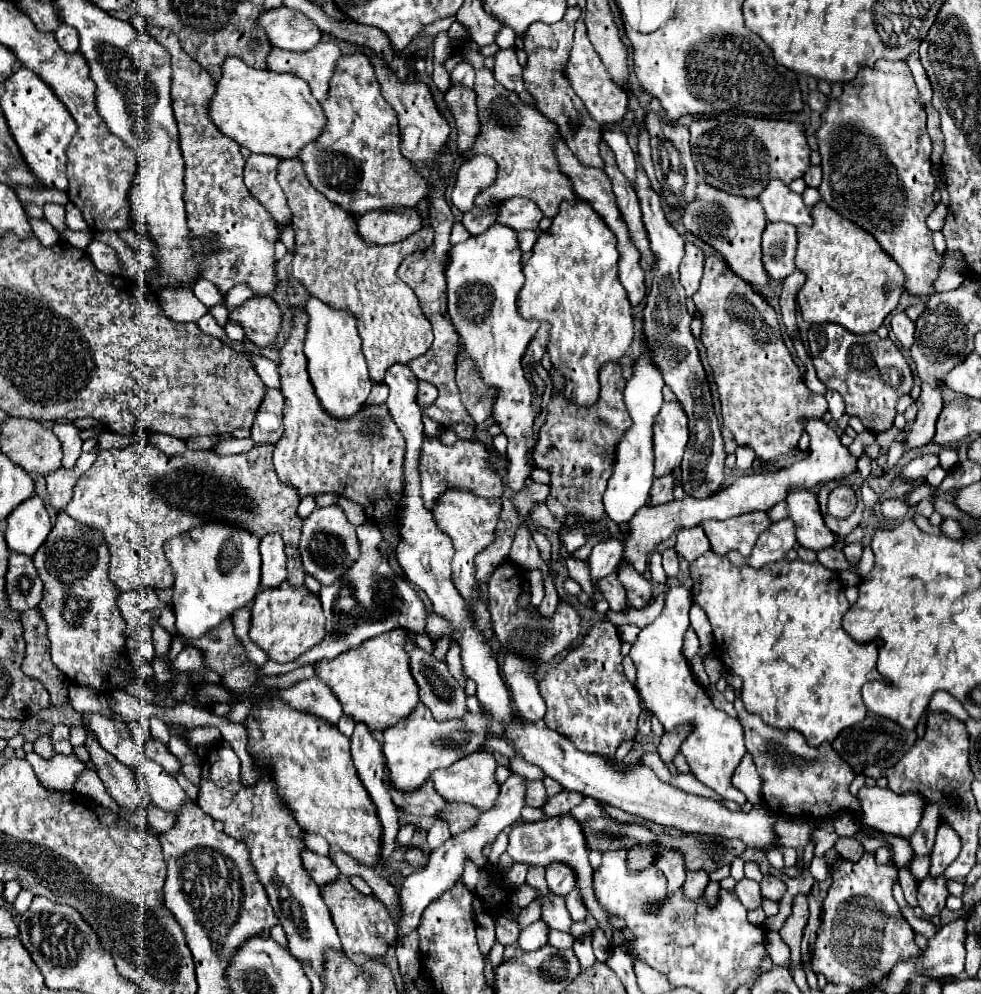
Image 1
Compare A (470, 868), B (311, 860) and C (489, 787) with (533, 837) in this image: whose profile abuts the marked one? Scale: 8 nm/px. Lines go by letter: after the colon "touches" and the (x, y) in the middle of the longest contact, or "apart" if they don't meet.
A: apart
B: apart
C: apart

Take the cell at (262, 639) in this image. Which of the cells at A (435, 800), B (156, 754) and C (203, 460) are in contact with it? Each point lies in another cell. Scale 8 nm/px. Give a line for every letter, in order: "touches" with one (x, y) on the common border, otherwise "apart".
A: apart
B: apart
C: touches (293, 585)

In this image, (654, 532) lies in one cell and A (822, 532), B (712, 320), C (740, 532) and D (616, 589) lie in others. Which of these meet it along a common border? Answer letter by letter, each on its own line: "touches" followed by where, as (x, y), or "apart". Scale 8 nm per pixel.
A: touches (798, 489)
B: touches (809, 419)
C: touches (734, 516)
D: apart

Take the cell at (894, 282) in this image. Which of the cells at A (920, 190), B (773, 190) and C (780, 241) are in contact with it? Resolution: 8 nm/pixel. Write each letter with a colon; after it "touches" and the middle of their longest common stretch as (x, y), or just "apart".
A: touches (872, 237)
B: touches (812, 217)
C: touches (796, 248)

